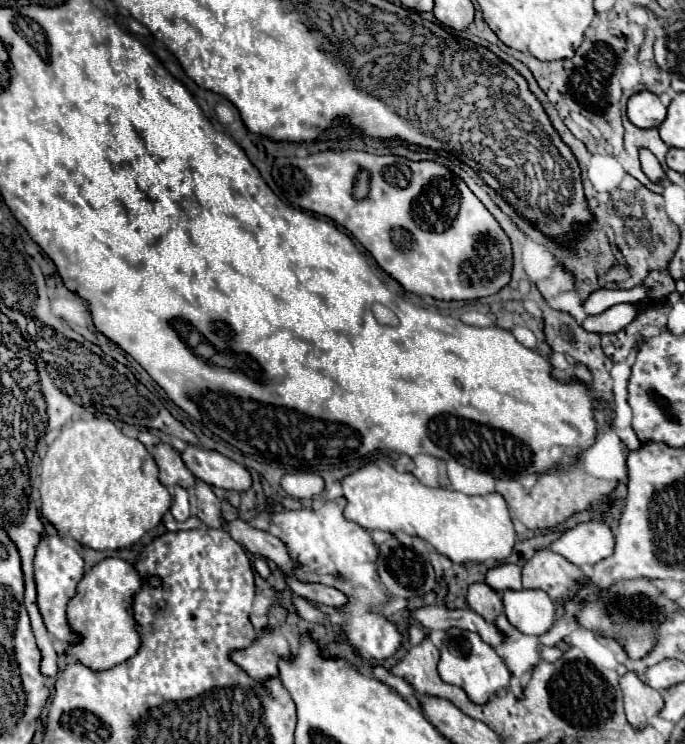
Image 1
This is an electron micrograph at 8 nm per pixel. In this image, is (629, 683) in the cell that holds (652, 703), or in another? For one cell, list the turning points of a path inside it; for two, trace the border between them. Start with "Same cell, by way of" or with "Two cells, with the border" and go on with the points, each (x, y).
Same cell, by way of (642, 696)

